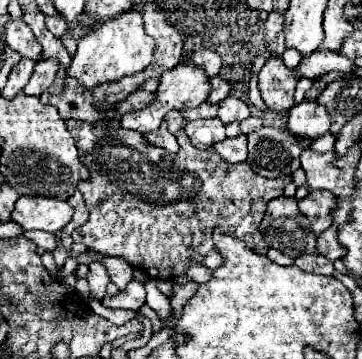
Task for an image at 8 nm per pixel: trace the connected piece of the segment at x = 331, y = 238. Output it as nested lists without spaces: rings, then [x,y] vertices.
[[[330,226],[326,232],[322,232],[318,236],[318,242],[316,242],[316,252],[326,256],[328,260],[342,260],[346,256],[346,248],[338,242],[338,234],[336,234],[336,228]]]

